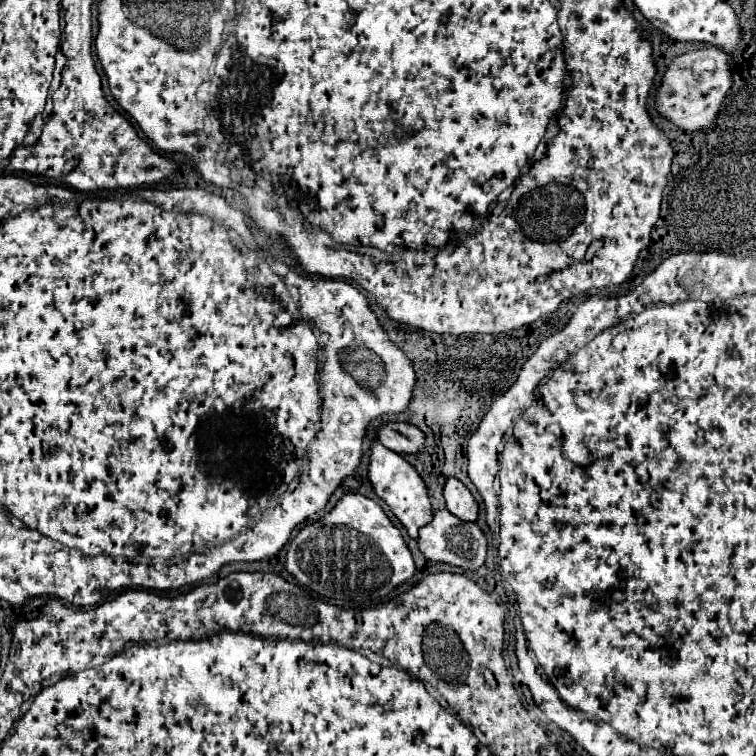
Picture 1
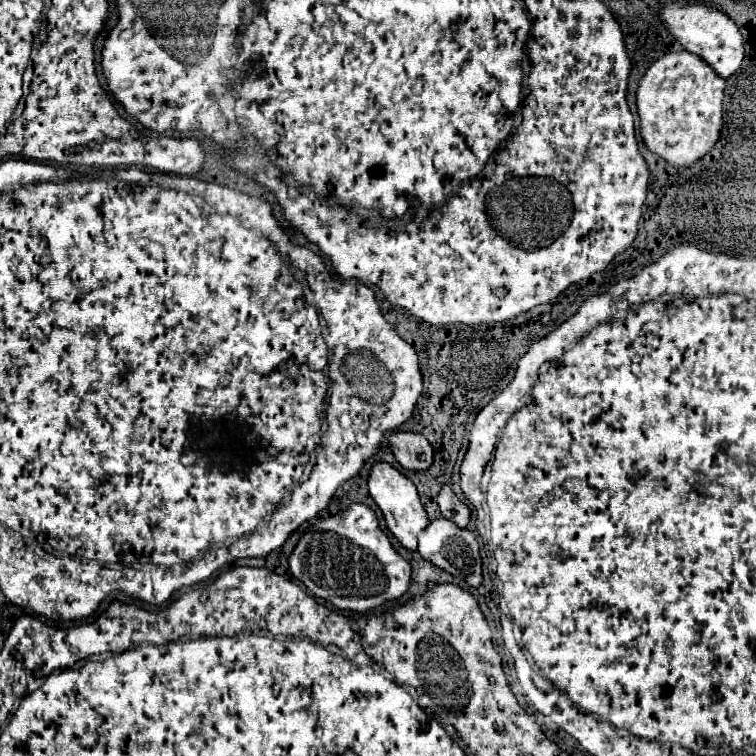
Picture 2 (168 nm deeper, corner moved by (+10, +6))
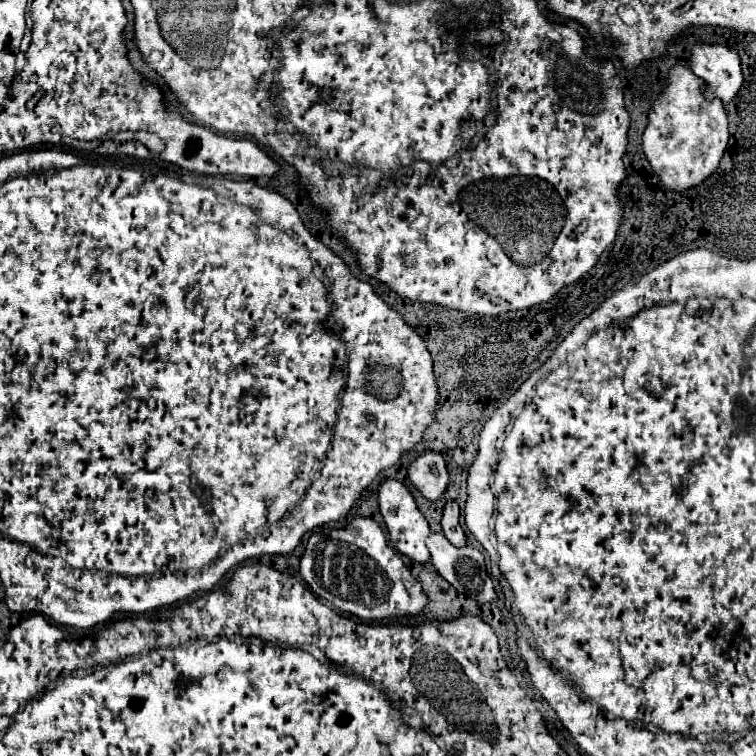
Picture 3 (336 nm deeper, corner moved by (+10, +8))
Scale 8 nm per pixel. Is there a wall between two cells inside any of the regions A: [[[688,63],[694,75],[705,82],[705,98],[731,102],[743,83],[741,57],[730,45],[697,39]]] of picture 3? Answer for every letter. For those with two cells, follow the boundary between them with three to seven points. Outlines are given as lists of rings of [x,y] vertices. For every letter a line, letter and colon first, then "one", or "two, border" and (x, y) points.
A: one

